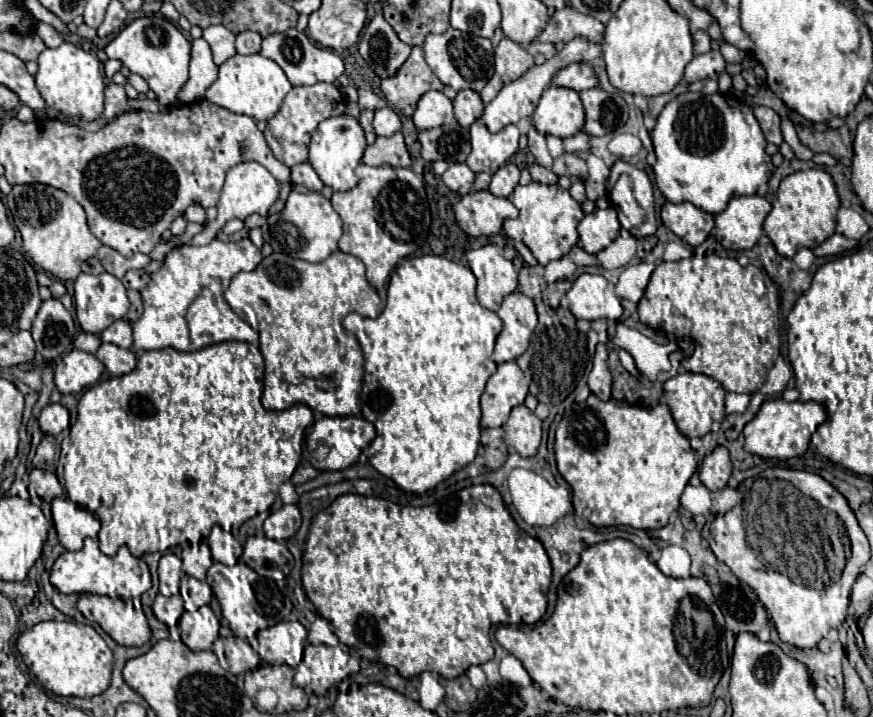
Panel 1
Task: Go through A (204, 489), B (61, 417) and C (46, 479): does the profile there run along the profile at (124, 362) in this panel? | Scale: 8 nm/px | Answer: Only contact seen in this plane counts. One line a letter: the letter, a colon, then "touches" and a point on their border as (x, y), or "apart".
A: touches (127, 372)
B: apart
C: apart

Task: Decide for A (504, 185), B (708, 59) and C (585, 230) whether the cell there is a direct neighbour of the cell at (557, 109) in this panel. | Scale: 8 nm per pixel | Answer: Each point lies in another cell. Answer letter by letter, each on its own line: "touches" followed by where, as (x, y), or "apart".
A: apart
B: apart
C: apart

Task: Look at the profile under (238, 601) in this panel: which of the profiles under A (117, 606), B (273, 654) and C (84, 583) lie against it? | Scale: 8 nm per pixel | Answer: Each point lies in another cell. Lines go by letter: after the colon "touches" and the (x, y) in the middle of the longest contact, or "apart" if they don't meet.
A: apart
B: touches (268, 627)
C: apart

